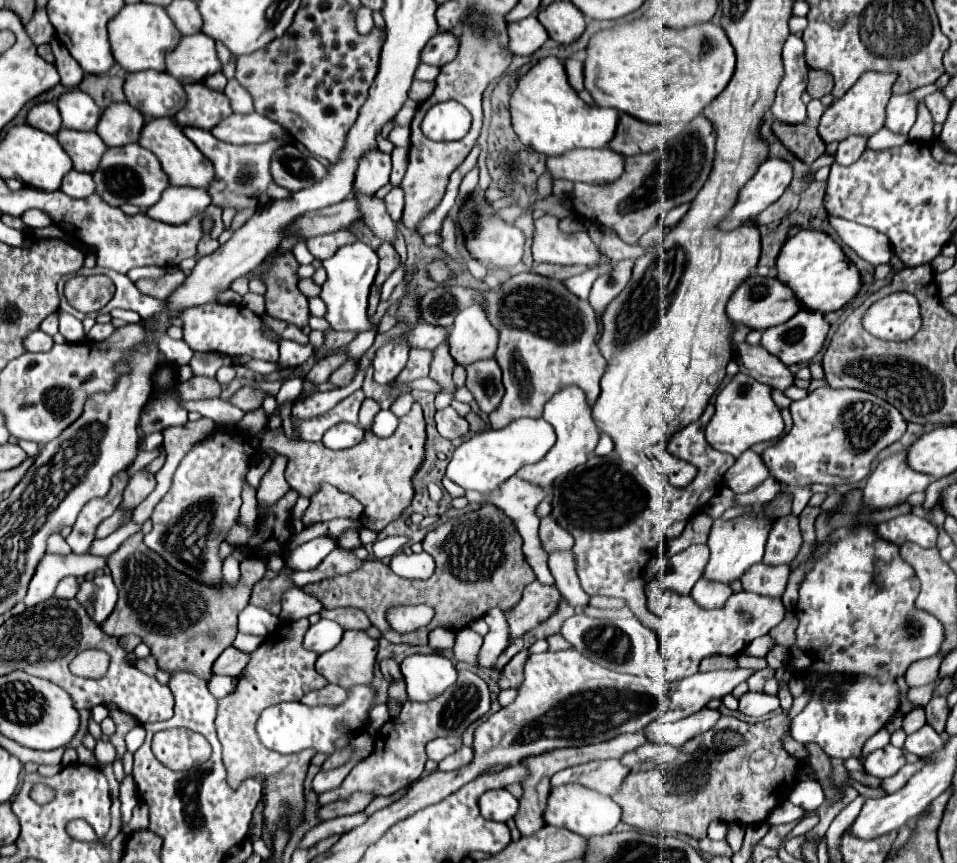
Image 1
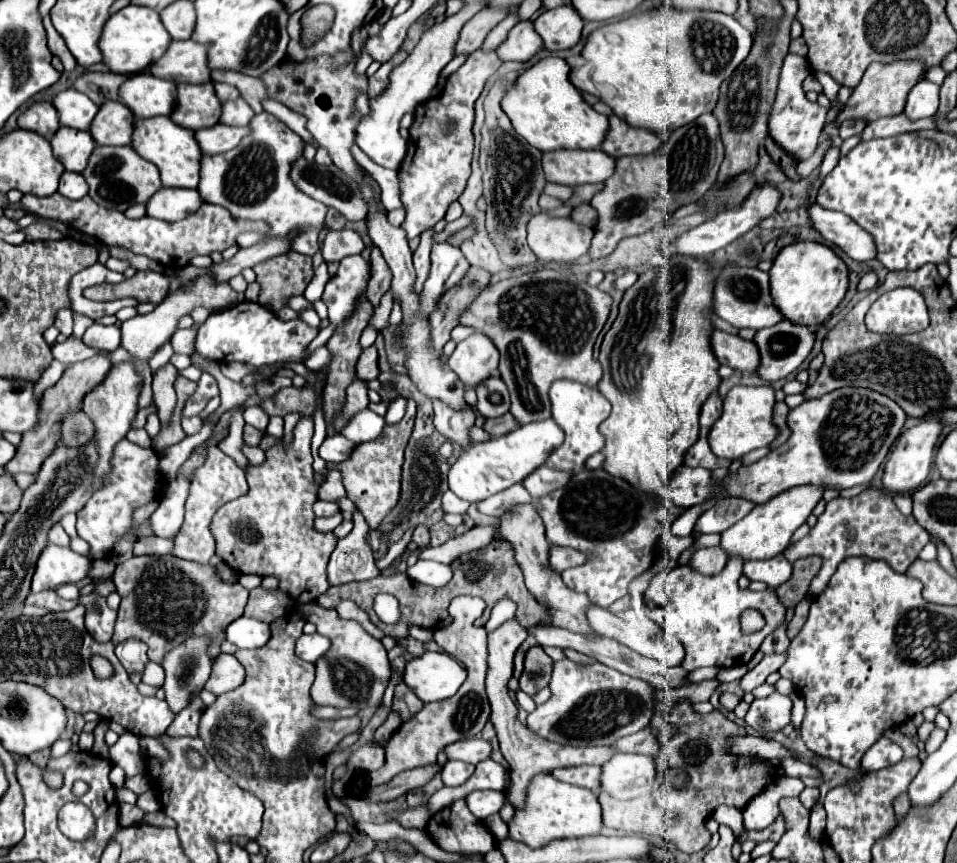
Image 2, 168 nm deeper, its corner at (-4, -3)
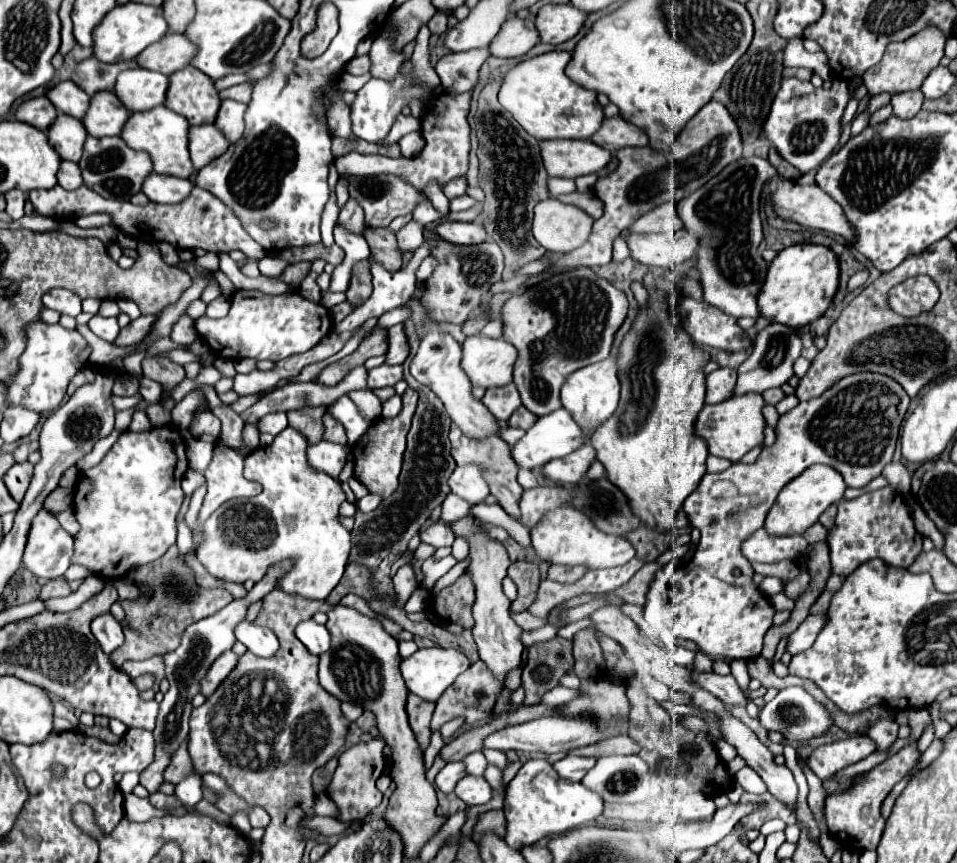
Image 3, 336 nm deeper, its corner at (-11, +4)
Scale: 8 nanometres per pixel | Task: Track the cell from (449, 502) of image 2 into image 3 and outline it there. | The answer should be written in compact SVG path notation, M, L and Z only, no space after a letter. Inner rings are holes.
M449 493L447 499L443 501L443 511L441 511L439 519L451 523L451 521L455 521L455 519L461 519L461 515L465 515L469 509L471 509L471 505L469 505L467 501L463 501L463 499L459 499L457 495Z

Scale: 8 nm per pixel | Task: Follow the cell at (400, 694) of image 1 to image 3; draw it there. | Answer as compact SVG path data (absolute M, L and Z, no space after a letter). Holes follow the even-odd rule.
M371 739L367 743L357 743L345 753L339 755L339 765L331 777L331 783L327 787L327 795L337 807L337 821L355 821L367 817L379 803L381 803L381 791L375 787L375 781L385 771L385 755L383 755L385 743Z

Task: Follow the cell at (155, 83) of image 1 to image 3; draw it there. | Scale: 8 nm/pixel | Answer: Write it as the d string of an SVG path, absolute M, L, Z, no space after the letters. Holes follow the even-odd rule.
M141 67L119 73L113 93L127 107L127 111L147 111L163 105L169 79L155 71L145 71Z

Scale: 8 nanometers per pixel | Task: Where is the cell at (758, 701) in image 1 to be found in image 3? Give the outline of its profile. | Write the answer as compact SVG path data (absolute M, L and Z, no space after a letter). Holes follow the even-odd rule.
M787 687L787 689L779 691L777 697L761 709L759 721L765 729L779 731L787 743L801 743L801 741L809 741L813 737L821 737L821 735L829 733L829 729L833 725L829 711L821 703L817 703L803 687Z

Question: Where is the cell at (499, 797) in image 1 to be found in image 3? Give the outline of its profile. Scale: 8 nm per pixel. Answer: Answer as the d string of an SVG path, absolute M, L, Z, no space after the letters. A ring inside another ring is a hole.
M465 775L457 787L455 787L455 795L465 801L467 805L483 805L491 799L491 785L485 781L485 777L473 777L473 775Z

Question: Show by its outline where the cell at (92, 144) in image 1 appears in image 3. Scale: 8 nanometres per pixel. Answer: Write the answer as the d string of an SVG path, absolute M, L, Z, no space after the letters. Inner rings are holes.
M59 113L55 123L47 131L47 139L61 159L77 163L87 139L87 131L79 119Z

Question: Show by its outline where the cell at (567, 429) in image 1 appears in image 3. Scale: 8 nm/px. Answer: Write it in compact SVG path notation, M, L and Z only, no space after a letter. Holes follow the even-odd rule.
M607 357L601 363L587 365L579 371L571 373L567 383L561 389L561 403L565 409L569 409L573 413L577 423L581 423L587 429L587 439L589 439L591 431L599 423L609 419L613 415L613 411L617 409L619 391L621 391L621 383L617 377L617 357Z

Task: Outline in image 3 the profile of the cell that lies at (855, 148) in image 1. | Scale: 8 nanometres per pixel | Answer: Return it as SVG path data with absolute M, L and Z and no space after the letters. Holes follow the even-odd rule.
M907 91L907 93L899 93L893 97L893 113L899 115L901 119L911 119L921 111L923 105L923 93L917 91Z

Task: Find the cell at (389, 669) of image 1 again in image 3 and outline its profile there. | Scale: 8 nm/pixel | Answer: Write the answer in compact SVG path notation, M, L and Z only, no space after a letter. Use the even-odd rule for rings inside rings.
M417 695L407 697L407 715L409 715L409 725L415 731L415 739L419 743L419 749L425 751L431 741L431 717L435 711L435 703L423 701Z

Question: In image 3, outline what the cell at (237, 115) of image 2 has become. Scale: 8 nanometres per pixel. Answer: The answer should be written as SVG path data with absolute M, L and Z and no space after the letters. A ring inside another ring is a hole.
M231 99L223 101L221 107L219 107L219 113L217 113L217 119L215 119L215 127L225 135L225 139L229 141L229 145L237 143L243 135L243 111L245 111L247 105L243 103L235 103Z

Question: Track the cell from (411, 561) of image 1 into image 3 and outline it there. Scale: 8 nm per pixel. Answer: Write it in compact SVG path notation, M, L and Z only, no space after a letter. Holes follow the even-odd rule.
M449 555L449 557L445 557L445 559L439 559L439 561L435 561L433 557L429 557L429 559L423 563L423 575L425 575L423 587L425 587L425 589L431 589L431 585L433 585L441 575L445 575L455 563L457 563L457 559L455 559L453 555Z

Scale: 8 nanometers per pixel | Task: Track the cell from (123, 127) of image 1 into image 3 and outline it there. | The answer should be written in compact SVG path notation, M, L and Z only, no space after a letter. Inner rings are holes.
M99 91L91 97L89 109L83 117L83 125L91 137L109 137L119 135L129 111L111 91Z

